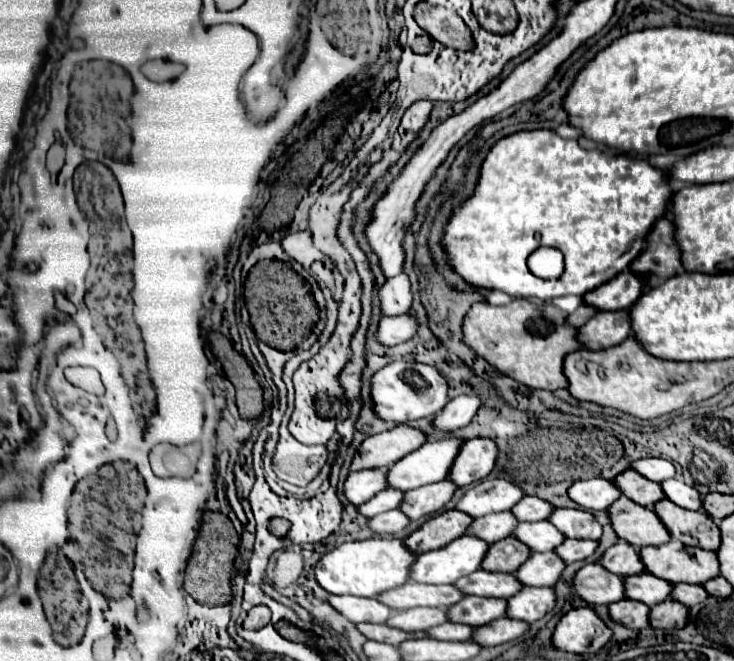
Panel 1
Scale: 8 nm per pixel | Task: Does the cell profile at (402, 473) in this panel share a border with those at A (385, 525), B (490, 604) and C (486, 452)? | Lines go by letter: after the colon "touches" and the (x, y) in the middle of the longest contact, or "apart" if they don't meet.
A: apart
B: apart
C: touches (454, 459)

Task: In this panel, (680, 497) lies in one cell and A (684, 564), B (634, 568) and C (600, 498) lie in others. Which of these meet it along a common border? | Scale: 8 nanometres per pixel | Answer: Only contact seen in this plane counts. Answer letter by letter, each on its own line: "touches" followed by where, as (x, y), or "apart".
A: apart
B: apart
C: apart

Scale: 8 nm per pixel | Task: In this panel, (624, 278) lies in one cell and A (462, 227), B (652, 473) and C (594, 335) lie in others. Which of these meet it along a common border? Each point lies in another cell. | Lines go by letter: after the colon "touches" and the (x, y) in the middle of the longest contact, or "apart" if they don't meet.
A: touches (605, 282)
B: apart
C: touches (614, 309)

